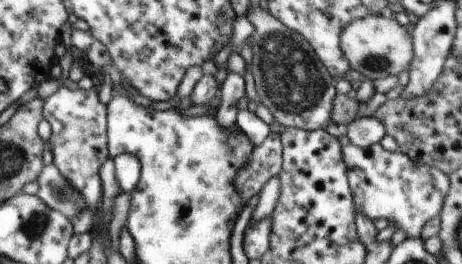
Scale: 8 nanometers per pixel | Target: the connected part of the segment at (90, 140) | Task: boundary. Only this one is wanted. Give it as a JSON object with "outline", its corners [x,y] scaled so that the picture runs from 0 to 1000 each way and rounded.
{"outline":[[[136,326],[97,375],[97,455],[110,470],[113,504],[104,553],[115,583],[115,621],[123,652],[180,746],[186,784],[156,833],[162,886],[184,886],[210,856],[206,811],[221,765],[214,636],[234,602],[234,409],[219,386],[219,337],[152,341]]]}

